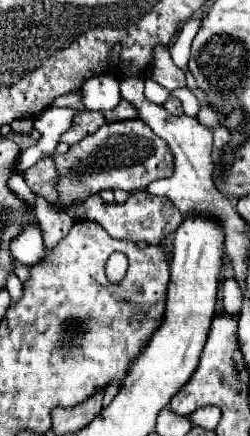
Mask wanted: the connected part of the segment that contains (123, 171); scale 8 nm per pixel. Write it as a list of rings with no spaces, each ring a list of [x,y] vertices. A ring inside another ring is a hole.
[[[142,119],[102,125],[94,135],[70,145],[64,155],[56,153],[52,159],[58,171],[58,201],[52,205],[56,213],[66,213],[76,203],[98,195],[104,189],[122,189],[128,193],[142,191],[150,181],[174,173],[174,155],[170,147]]]

